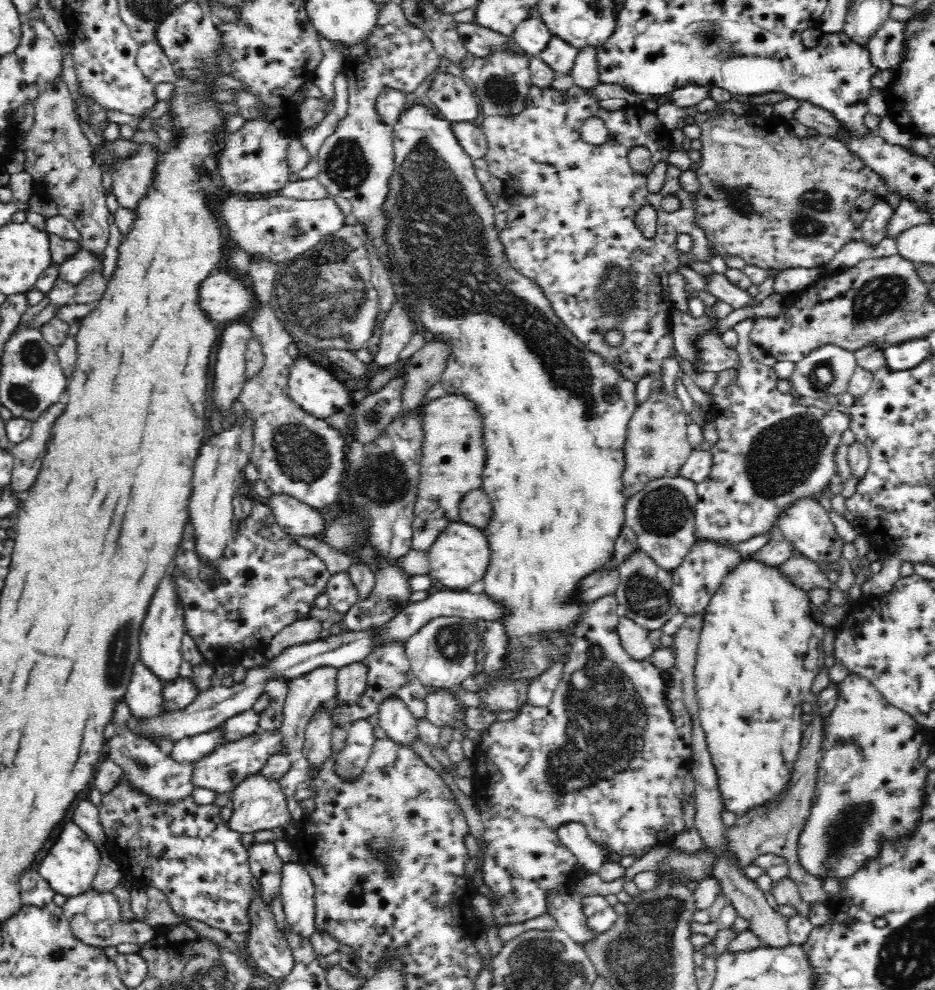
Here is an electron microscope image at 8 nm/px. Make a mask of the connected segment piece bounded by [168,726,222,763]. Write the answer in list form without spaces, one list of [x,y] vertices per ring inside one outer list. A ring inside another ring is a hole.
[[[222,726],[196,736],[189,736],[169,745],[168,753],[179,763],[194,763],[220,746]]]

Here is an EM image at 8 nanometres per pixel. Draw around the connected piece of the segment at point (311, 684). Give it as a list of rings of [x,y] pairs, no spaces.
[[[322,667],[299,676],[297,679],[289,680],[288,694],[286,695],[283,712],[283,723],[280,728],[280,741],[283,748],[280,754],[288,757],[290,761],[295,760],[302,755],[306,729],[310,718],[318,706],[324,703],[331,703],[334,694],[336,694],[336,674],[337,669],[334,667]]]

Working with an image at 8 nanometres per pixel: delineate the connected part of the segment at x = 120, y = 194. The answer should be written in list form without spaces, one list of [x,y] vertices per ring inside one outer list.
[[[142,143],[134,156],[122,159],[112,172],[113,193],[120,207],[136,210],[150,186],[158,149],[150,143]]]

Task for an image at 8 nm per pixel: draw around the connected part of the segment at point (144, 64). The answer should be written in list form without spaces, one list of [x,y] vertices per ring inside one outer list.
[[[158,40],[143,43],[140,46],[136,65],[153,85],[172,82],[172,79],[176,78],[175,70],[171,64]]]

